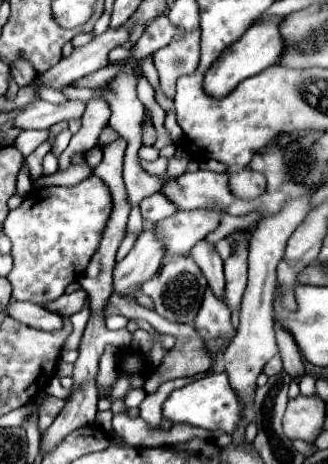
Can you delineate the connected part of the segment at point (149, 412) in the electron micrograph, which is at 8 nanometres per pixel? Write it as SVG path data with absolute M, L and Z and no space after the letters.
M208 372L199 373L192 377L165 381L165 383L155 391L155 393L147 395L147 397L145 397L145 401L139 405L139 409L141 409L139 417L141 417L141 419L143 419L151 429L159 429L159 423L161 423L161 405L163 405L163 401L171 395L171 391L175 391L175 389L179 389L191 383L191 381L195 381L195 379L201 379L207 373Z

